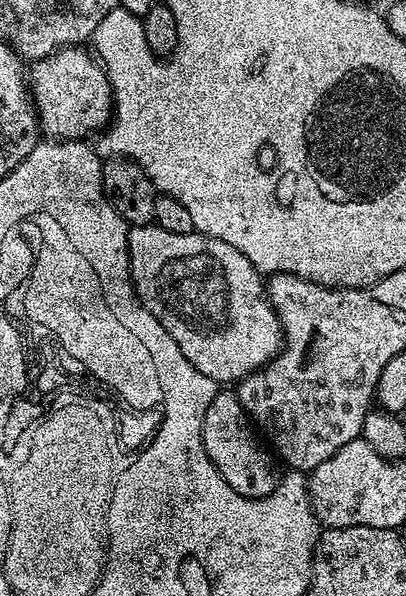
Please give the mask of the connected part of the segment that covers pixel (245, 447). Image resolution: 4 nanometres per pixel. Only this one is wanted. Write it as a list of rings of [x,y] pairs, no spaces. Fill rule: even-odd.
[[[221,389],[214,396],[210,408],[206,408],[206,416],[202,420],[202,444],[214,468],[222,472],[222,480],[242,496],[265,498],[280,483],[281,475],[276,474],[278,462],[273,451],[262,441],[246,408],[242,408],[238,396],[231,389]]]

